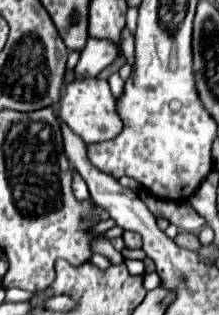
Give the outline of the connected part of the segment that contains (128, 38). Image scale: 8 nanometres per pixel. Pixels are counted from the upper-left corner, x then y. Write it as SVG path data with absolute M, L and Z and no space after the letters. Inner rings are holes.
M127 27L123 29L121 34L121 51L125 56L127 63L132 66L135 61L134 36L131 34Z

